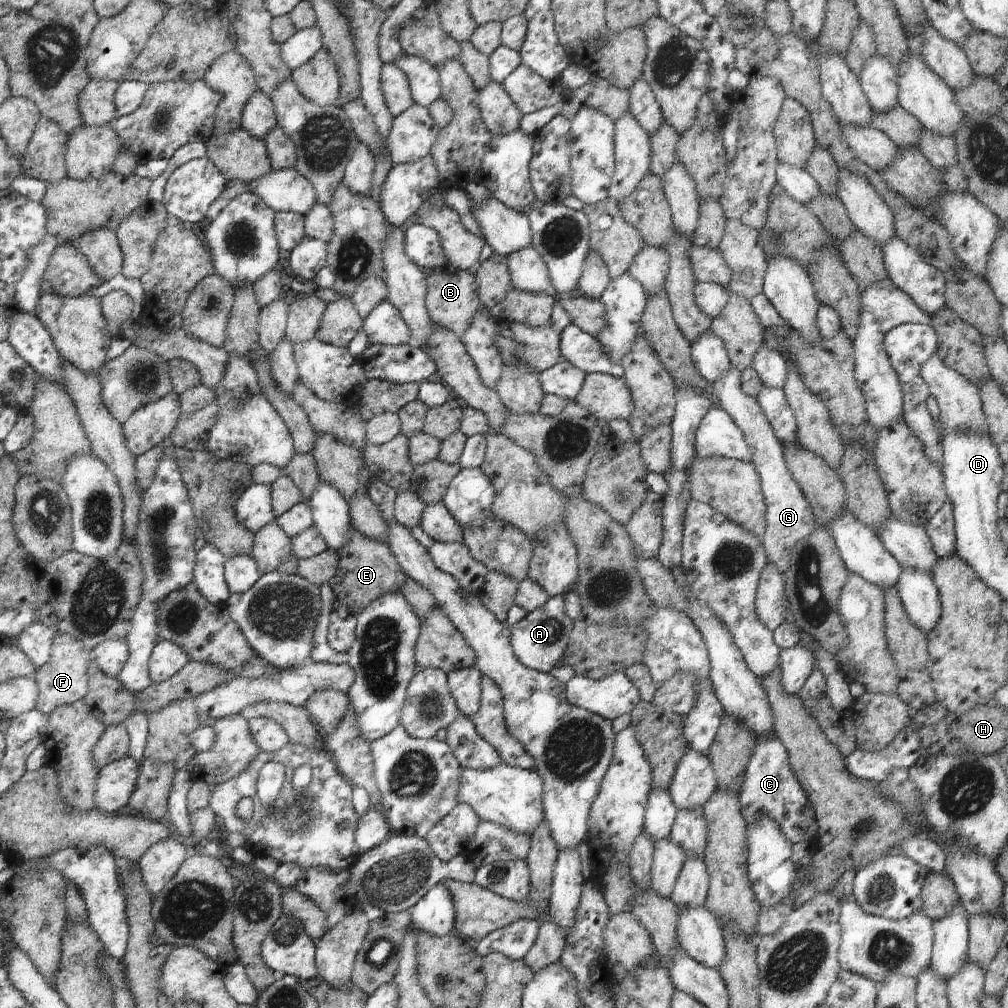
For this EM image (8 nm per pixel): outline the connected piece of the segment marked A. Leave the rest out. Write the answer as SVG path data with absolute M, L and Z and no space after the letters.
M550 597L541 607L529 612L526 618L515 622L511 629L511 645L514 654L524 666L548 673L559 666L573 629L573 620L566 615L564 597Z

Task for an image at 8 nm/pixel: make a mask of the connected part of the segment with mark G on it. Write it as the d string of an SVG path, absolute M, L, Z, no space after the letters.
M731 364L727 373L718 382L712 384L713 393L717 396L719 408L724 409L732 417L752 449L752 463L759 474L767 508L765 514L767 525L761 543L768 562L774 563L774 566L785 574L790 568L795 544L802 539L807 539L815 531L816 522L806 497L787 469L781 442L768 424L758 401L744 394L741 389L740 375L741 370Z

